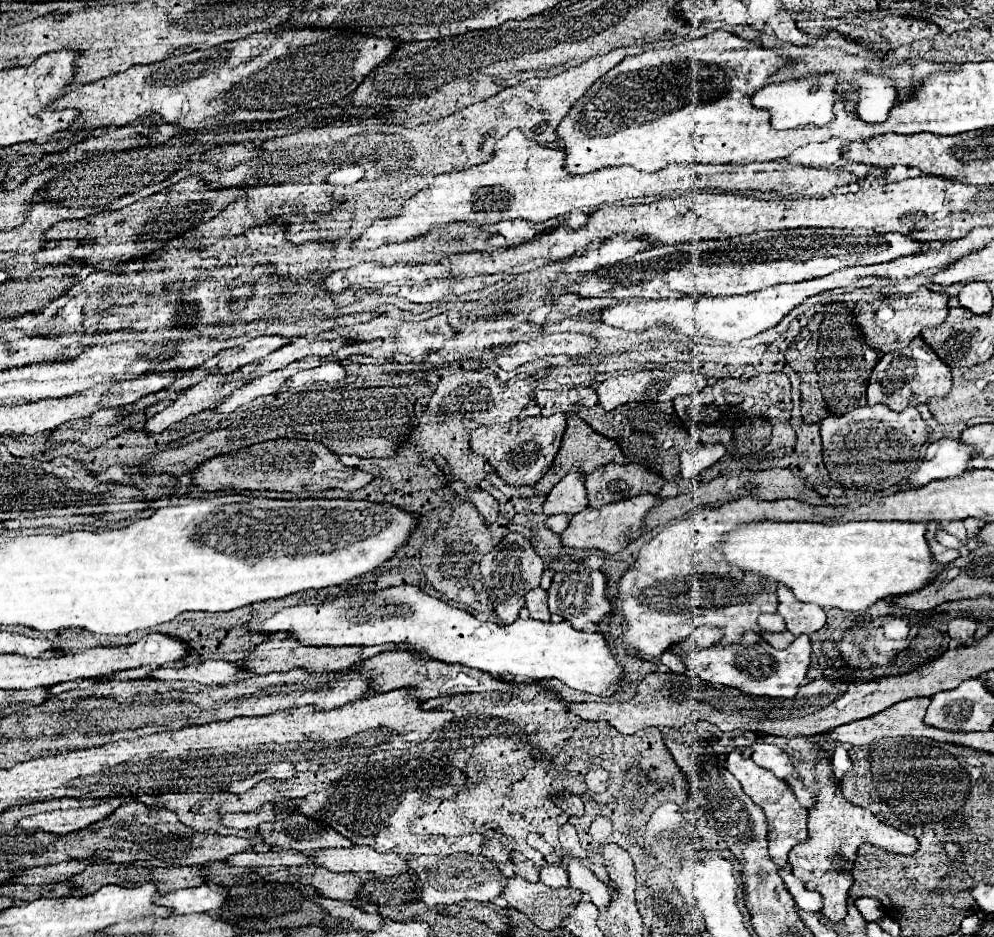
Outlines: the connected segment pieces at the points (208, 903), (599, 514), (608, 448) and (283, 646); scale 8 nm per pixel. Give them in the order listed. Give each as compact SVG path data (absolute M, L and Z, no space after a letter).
M207 882L197 888L177 890L157 898L155 902L167 908L173 908L175 914L193 914L193 912L217 912L227 900L225 886Z
M639 494L635 498L617 502L617 504L607 504L601 508L587 506L585 510L581 510L579 514L575 514L571 518L569 528L561 534L561 542L563 542L563 546L569 546L569 548L597 548L607 554L615 554L615 552L623 550L625 546L629 546L633 542L633 538L643 532L643 518L659 502L661 502L659 496Z
M569 412L561 448L553 460L551 472L547 472L547 492L557 482L553 474L555 466L567 466L587 476L599 466L605 466L609 462L615 464L627 462L627 458L619 450L619 444L611 442L611 438L603 438L603 434L595 434L591 426L587 426L587 422L583 422L577 414Z
M269 636L263 640L255 650L251 650L245 660L241 660L241 666L253 674L269 674L269 672L287 672L291 668L307 668L311 672L323 672L323 670L345 670L353 664L365 662L367 658L373 658L375 654L399 650L399 646L303 646L303 642L295 642L293 638L277 638Z

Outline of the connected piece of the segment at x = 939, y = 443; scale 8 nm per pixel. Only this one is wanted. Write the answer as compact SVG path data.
M939 438L933 440L925 452L921 466L903 482L909 482L911 488L925 486L931 480L959 476L969 470L967 462L977 454L975 446L967 446L961 438Z

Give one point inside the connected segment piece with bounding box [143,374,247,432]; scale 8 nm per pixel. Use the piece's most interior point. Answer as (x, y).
(207, 394)

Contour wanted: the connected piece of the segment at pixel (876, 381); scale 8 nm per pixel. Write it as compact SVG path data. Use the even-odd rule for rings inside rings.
M917 336L915 340L909 342L909 346L905 346L903 350L893 350L891 354L883 354L881 362L875 364L867 386L867 404L875 406L881 402L885 406L891 406L891 410L903 410L907 406L927 404L929 398L947 396L949 392L951 392L951 368L933 350L929 350L929 346L923 342L923 336Z

